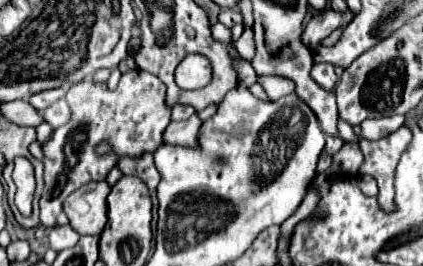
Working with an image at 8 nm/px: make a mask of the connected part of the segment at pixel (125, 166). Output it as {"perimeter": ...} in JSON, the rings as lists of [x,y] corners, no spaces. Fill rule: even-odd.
{"perimeter":[[[146,152],[142,158],[118,158],[116,166],[126,176],[138,176],[150,190],[156,190],[160,182],[160,174],[154,166],[154,158],[150,152]]]}

